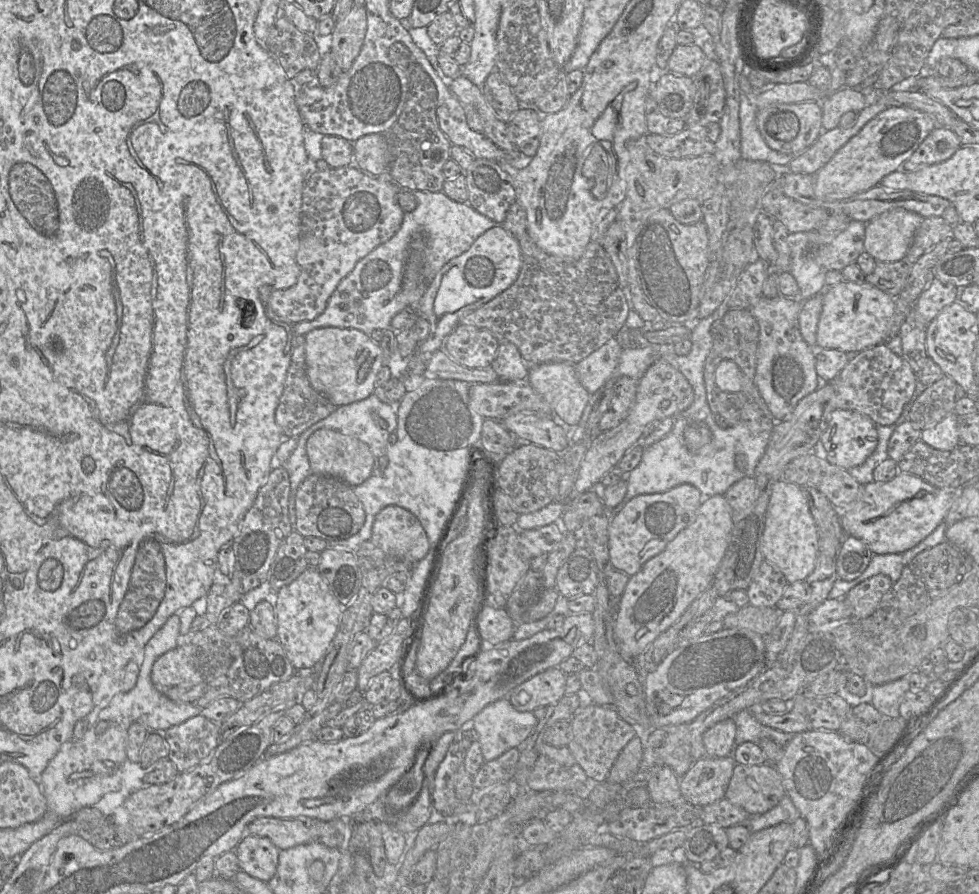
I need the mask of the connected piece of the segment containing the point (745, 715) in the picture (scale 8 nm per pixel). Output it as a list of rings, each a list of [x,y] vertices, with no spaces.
[[[744,709],[732,717],[736,725],[735,747],[744,742],[758,743],[761,738],[768,738],[785,746],[796,733],[787,733],[758,722],[750,709]]]

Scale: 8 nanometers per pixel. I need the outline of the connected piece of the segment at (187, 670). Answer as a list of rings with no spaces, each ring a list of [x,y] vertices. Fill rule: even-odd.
[[[181,641],[179,646],[156,659],[151,670],[151,681],[155,687],[188,688],[204,681],[194,664],[195,646]]]

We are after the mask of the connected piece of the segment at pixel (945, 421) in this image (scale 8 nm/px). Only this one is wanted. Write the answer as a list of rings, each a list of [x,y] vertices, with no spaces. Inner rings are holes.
[[[952,412],[935,425],[922,430],[921,440],[938,450],[952,450],[961,444],[958,415]]]

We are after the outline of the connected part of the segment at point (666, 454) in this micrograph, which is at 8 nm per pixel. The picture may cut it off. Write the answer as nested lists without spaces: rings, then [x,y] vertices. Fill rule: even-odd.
[[[708,406],[701,409],[689,419],[672,417],[675,422],[672,430],[660,441],[645,447],[639,465],[627,474],[627,492],[622,502],[609,515],[615,515],[634,497],[642,494],[654,494],[668,491],[681,484],[690,484],[696,487],[701,494],[709,497],[724,495],[737,481],[744,477],[753,477],[755,468],[763,456],[771,431],[762,431],[752,434],[741,422],[735,426],[723,429],[715,421]],[[689,421],[702,421],[710,429],[712,440],[710,444],[696,453],[691,453],[684,443],[683,433]],[[738,452],[747,456],[747,468],[739,470],[735,465],[735,456]]]

